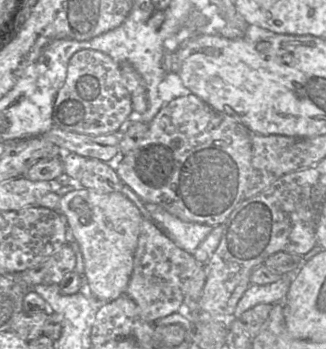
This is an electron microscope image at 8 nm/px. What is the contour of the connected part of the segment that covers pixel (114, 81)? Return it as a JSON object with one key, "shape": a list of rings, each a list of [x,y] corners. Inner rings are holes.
{"shape":[[[82,49],[71,56],[66,79],[53,103],[53,127],[93,136],[106,135],[122,130],[132,111],[131,95],[118,62],[91,49]]]}

